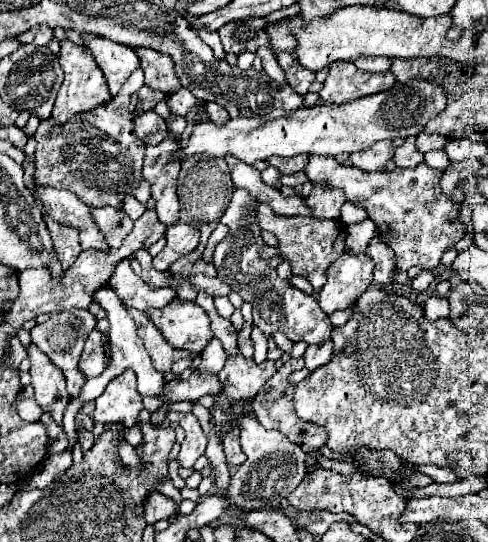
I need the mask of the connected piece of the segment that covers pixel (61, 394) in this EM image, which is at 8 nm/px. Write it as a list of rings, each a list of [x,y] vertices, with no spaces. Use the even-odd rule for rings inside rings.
[[[37,345],[27,349],[31,357],[31,385],[35,387],[35,399],[39,407],[49,413],[57,425],[63,425],[63,413],[71,401],[71,395],[65,389],[65,377],[47,355],[43,355]]]

